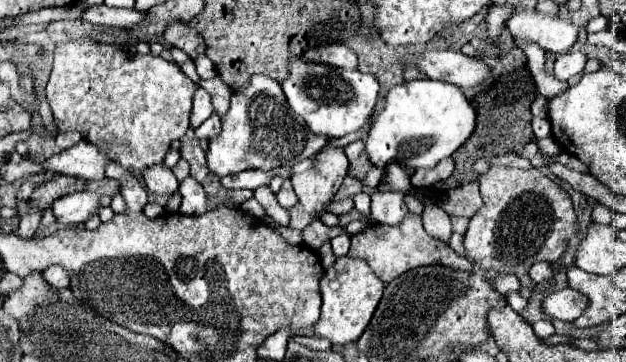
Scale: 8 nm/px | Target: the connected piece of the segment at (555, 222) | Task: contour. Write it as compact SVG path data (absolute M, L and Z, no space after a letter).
M490 165L490 169L478 177L478 183L480 183L484 207L470 219L468 231L464 235L468 261L472 261L478 269L484 271L516 275L516 273L526 273L538 261L554 263L562 255L568 239L576 231L576 215L572 209L570 195L558 183L554 183L536 167L524 171L502 165Z

